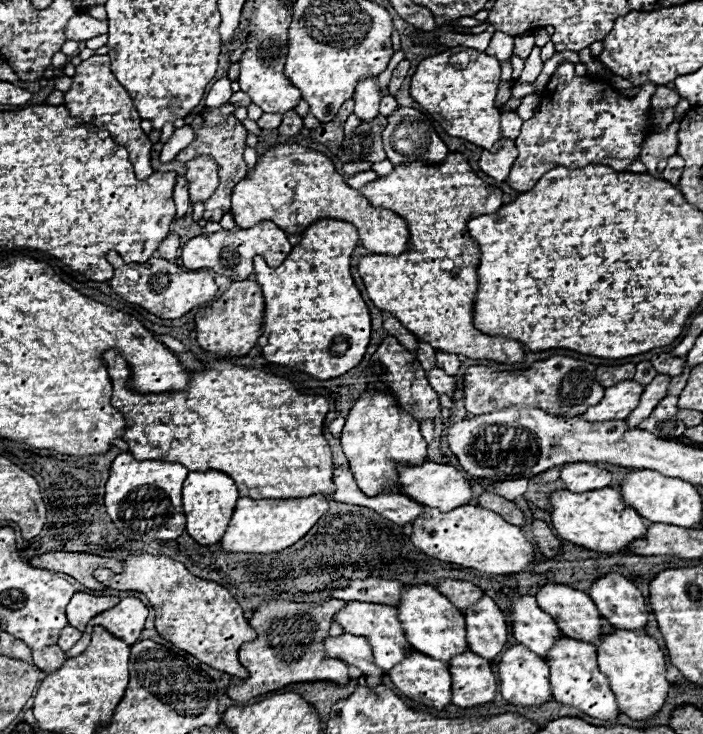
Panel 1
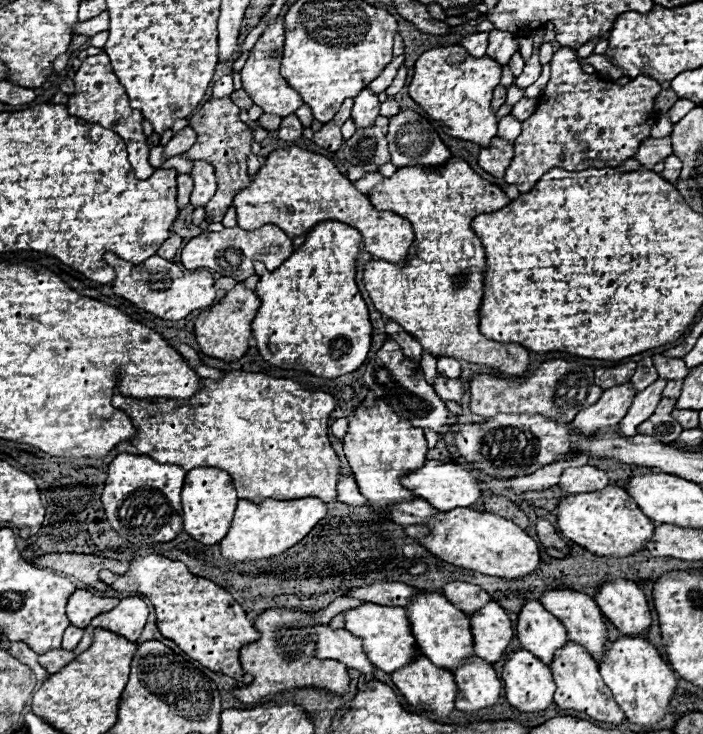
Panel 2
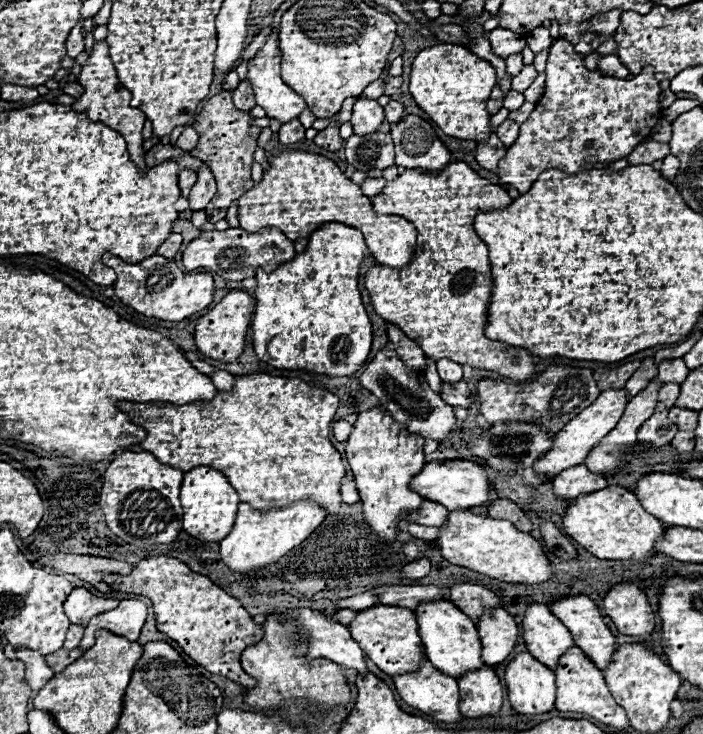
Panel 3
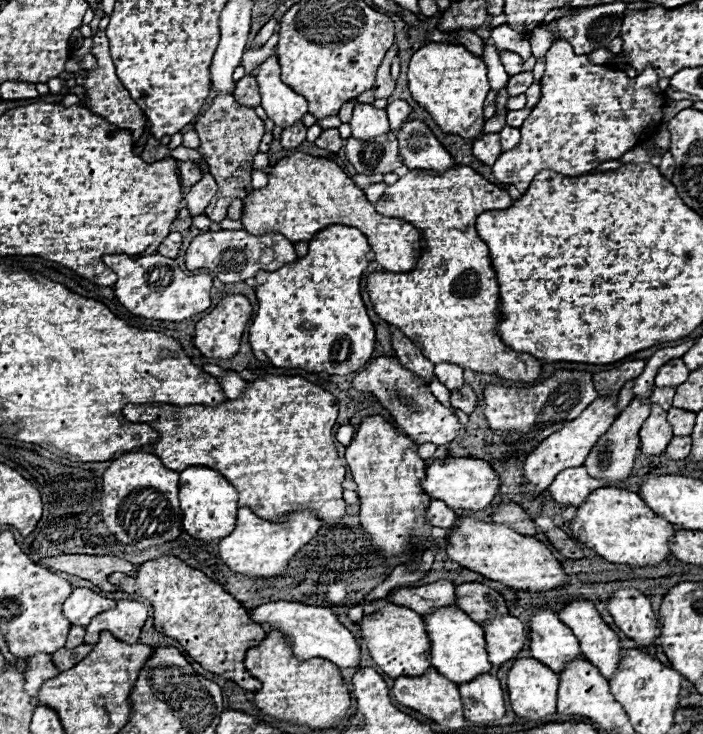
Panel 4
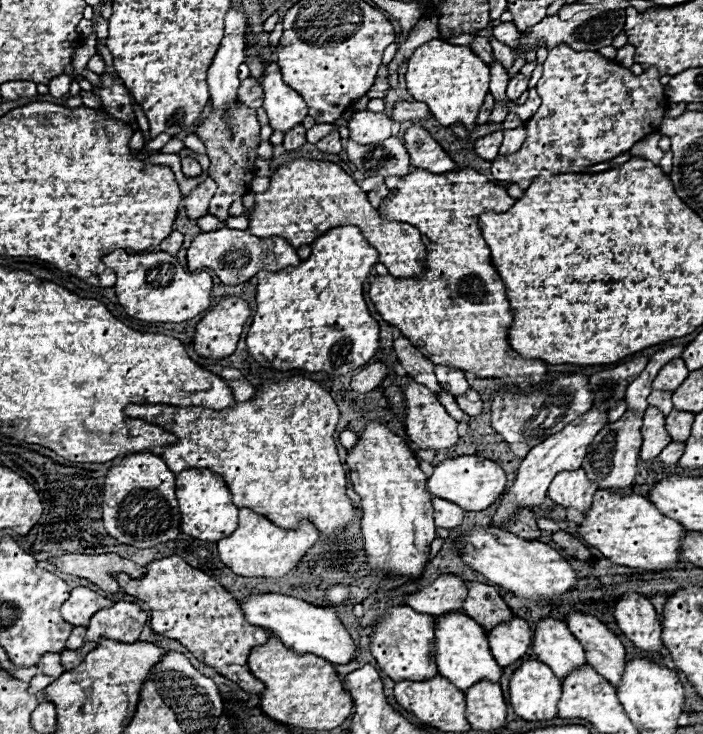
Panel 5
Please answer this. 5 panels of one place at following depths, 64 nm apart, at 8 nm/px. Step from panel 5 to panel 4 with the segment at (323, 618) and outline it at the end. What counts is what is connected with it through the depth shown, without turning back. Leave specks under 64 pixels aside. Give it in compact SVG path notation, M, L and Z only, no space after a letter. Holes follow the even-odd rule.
M268 602L252 612L252 620L258 624L268 624L276 626L278 630L288 634L288 640L292 644L294 656L300 660L310 660L310 658L326 658L334 662L340 668L360 668L360 646L356 638L352 636L350 630L346 630L334 612L330 608L320 608L320 606L306 606L300 602Z

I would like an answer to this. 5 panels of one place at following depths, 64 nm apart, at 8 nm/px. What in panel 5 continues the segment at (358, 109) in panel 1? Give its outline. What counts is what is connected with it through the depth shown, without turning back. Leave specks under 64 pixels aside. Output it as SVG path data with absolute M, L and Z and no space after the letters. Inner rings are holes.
M356 110L348 122L350 140L358 144L372 144L386 140L392 128L392 120L384 112L370 112L370 110Z

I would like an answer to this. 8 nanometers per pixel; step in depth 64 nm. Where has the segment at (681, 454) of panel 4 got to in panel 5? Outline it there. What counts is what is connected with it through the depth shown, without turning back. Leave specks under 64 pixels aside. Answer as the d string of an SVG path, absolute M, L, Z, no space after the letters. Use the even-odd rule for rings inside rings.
M670 442L670 444L660 452L658 460L664 462L666 466L672 466L672 464L676 464L676 462L680 460L682 452L684 452L684 442Z

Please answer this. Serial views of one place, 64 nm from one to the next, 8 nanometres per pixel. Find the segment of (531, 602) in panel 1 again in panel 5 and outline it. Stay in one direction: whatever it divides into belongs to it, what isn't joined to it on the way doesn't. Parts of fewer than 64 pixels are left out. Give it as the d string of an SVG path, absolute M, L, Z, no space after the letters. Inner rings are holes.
M540 618L534 630L532 652L536 658L550 666L558 678L566 678L572 670L586 664L584 648L562 620Z

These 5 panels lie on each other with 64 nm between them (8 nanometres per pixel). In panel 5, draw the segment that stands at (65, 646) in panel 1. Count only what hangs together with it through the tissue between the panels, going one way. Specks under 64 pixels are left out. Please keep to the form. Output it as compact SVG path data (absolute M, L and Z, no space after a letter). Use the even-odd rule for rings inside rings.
M76 626L76 628L72 628L72 634L70 634L68 642L66 642L66 648L68 648L68 650L76 650L76 648L80 648L80 646L84 644L84 634L86 634L86 628L84 628L84 626Z

